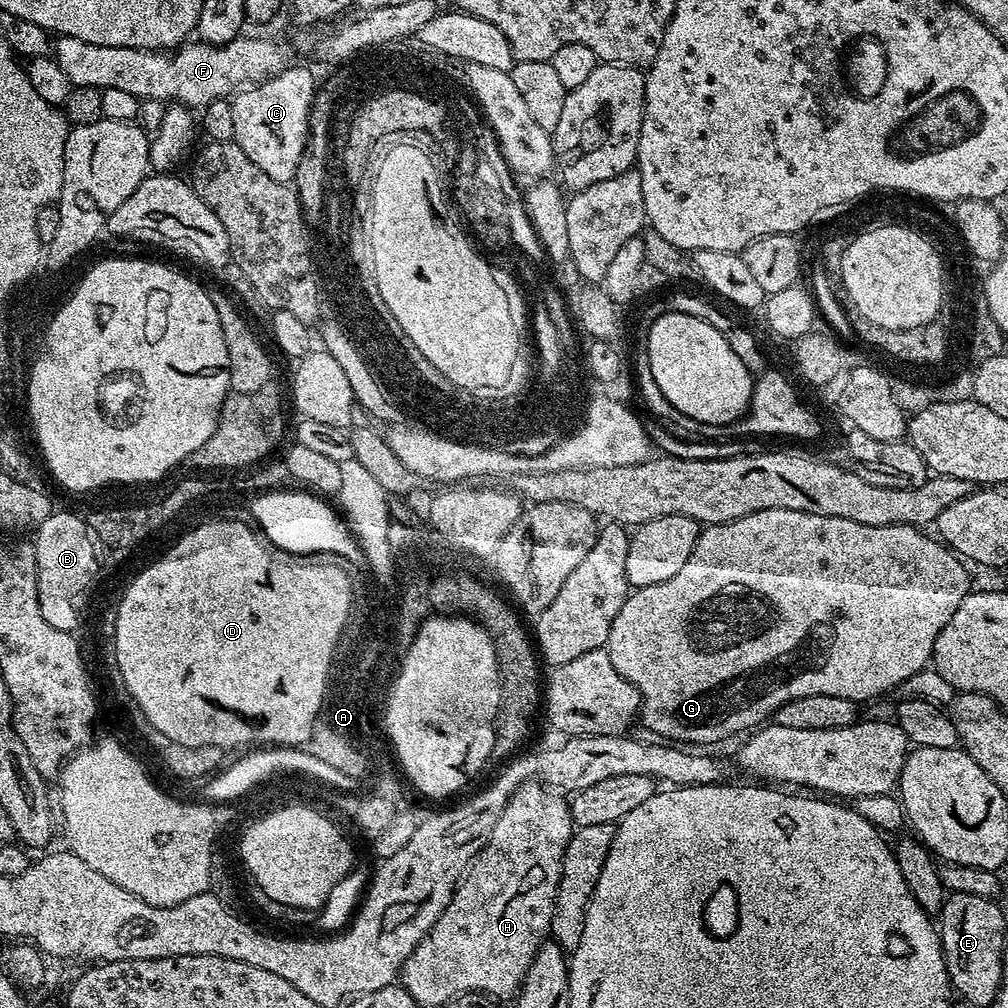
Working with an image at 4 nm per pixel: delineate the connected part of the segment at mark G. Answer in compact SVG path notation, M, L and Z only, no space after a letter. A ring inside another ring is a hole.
M758 510L746 518L738 518L729 524L713 524L705 527L690 558L682 565L682 570L666 582L654 586L629 591L614 626L610 628L606 651L614 670L622 674L626 682L633 684L640 692L639 719L653 732L653 737L668 742L683 742L688 746L708 746L716 744L727 736L747 733L763 725L776 712L798 698L810 698L810 694L834 694L838 698L850 698L857 702L872 700L883 692L899 689L906 678L923 672L929 667L938 634L942 626L954 618L954 610L962 606L962 598L970 591L965 561L939 539L927 536L927 531L910 524L891 524L888 528L875 528L846 518L819 516L798 510Z

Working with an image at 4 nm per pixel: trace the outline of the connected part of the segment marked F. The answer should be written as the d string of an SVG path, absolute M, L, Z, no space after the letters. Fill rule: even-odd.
M248 34L241 35L239 38L231 40L229 44L205 44L203 42L185 42L175 50L153 50L151 48L127 48L126 46L94 46L90 42L82 42L82 38L70 38L69 36L57 35L54 40L54 59L58 62L58 66L62 66L66 78L70 78L70 82L77 88L98 88L110 90L126 90L130 94L134 94L141 101L147 100L168 100L164 102L175 102L184 105L189 110L203 109L204 105L214 102L215 100L225 99L226 94L235 93L237 90L243 89L245 86L259 84L262 80L268 80L272 76L276 76L279 72L283 72L286 67L284 61L284 52L278 45L270 40L251 40Z

